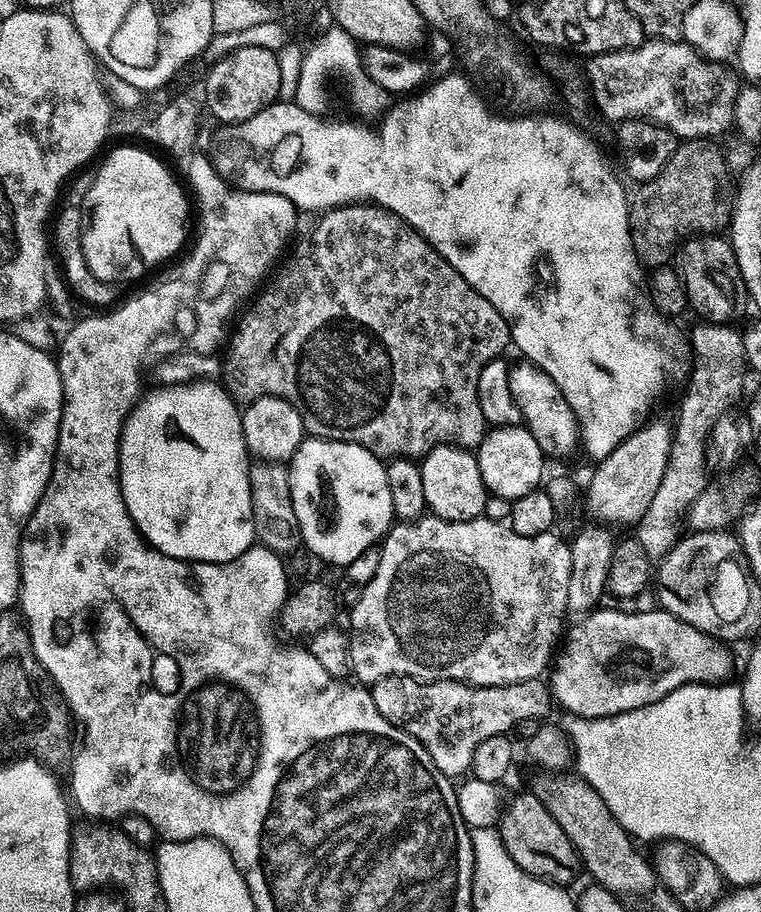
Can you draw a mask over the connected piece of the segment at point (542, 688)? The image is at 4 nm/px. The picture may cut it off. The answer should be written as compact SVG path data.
M383 676L371 685L374 706L378 706L378 714L386 718L394 726L398 726L411 736L430 754L434 766L442 770L449 778L463 777L472 767L474 746L486 738L503 736L526 720L543 721L554 708L554 697L551 687L543 679L514 682L513 684L466 684L463 680L429 680L421 682L412 676Z

